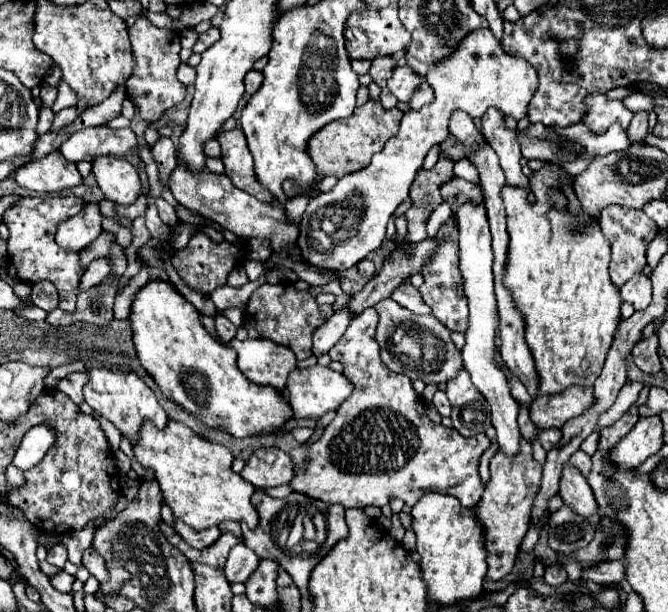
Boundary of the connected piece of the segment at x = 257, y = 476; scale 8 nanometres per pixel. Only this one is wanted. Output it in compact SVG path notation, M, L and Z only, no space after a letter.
M260 448L250 454L240 476L256 488L288 484L292 480L292 462L280 448Z

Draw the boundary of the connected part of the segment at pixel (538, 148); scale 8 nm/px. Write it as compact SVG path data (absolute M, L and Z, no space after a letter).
M584 122L566 126L566 128L556 128L556 126L546 128L546 126L540 126L540 124L532 124L528 130L518 132L518 138L520 138L520 146L522 146L522 156L526 160L542 160L542 162L552 160L552 162L564 166L564 170L568 170L574 176L584 172L596 156L606 156L610 152L620 152L620 150L630 146L628 134L620 124L612 124L604 134L590 132Z

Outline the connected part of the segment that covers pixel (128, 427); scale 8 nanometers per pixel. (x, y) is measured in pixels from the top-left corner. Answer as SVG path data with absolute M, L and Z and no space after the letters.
M90 368L88 382L84 386L84 402L88 402L90 408L98 416L104 416L122 434L126 434L132 440L132 444L136 444L138 430L146 418L152 420L158 428L164 428L164 424L168 420L168 416L162 410L162 406L158 404L154 392L134 372L112 372L112 370L102 370L102 368Z

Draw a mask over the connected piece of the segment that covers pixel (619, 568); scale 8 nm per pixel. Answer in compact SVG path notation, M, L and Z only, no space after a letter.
M602 562L598 566L594 566L592 570L584 570L582 578L584 580L592 580L598 584L614 584L624 580L626 576L626 564L620 562Z

